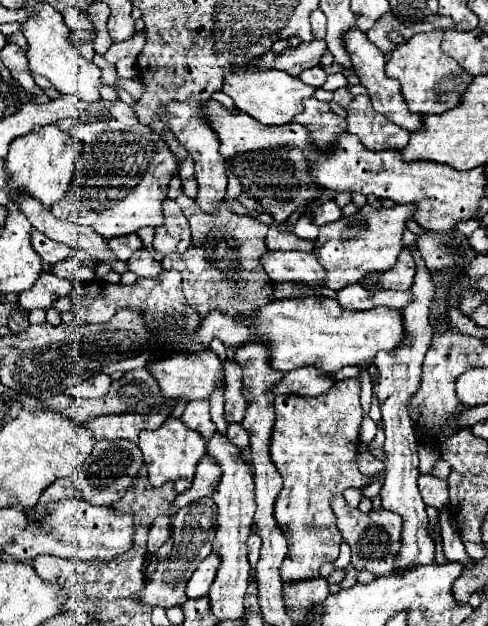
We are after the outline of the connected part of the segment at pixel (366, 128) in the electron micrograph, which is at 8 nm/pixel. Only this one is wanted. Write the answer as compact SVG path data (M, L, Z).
M354 97L352 103L346 107L346 111L348 111L346 117L348 133L358 135L360 141L370 151L384 151L384 149L402 151L408 145L410 133L388 121L384 115L376 113L370 97Z

